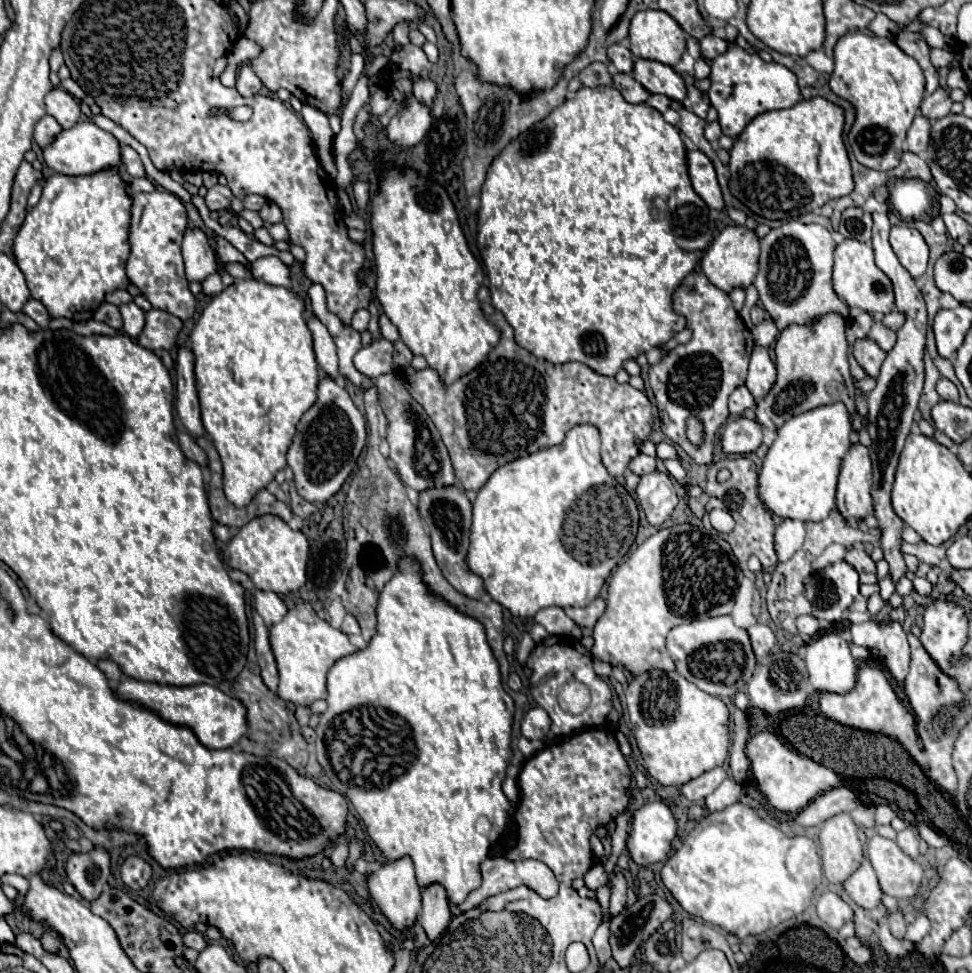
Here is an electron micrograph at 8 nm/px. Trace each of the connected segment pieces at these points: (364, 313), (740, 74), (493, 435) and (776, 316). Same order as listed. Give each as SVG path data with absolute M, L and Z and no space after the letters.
M358 310L352 318L352 328L362 334L362 332L368 330L368 320L370 320L370 312L368 310Z
M738 44L712 60L710 84L710 104L718 110L718 122L722 126L722 132L730 138L736 138L754 116L768 110L792 108L800 100L796 76L786 66L776 62L764 62L758 54L748 54Z
M500 312L488 316L488 322L498 328L500 342L490 350L490 354L478 368L464 374L456 382L446 386L438 378L438 372L432 368L414 370L412 366L404 366L400 370L402 384L412 394L412 398L422 404L422 408L436 424L442 442L452 458L456 482L464 490L480 490L498 466L534 454L538 450L562 444L566 432L580 424L592 424L600 432L602 464L606 466L610 476L620 476L628 468L628 462L638 454L638 444L646 440L652 430L652 404L646 394L632 388L630 384L618 384L614 378L600 376L580 362L552 364L548 360L532 356L528 350L520 348L514 342L514 332Z
M790 220L780 228L772 228L760 240L760 244L760 270L754 278L754 286L762 306L768 310L780 330L790 324L806 326L806 322L814 322L814 318L830 312L848 316L850 308L832 290L832 252L836 242L824 226Z

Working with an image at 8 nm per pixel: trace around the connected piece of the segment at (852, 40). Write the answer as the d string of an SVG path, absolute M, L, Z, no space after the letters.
M848 32L834 46L834 64L830 88L856 110L854 126L848 132L848 142L856 160L874 170L896 168L904 152L906 132L924 98L924 74L918 62L906 56L888 38Z

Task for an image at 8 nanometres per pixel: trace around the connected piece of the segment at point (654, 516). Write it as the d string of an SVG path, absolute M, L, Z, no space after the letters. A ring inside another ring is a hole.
M664 472L644 474L636 488L636 502L650 526L664 524L678 504L672 478Z

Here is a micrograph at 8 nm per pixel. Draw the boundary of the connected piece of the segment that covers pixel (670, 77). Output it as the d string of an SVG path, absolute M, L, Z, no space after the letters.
M638 58L634 62L634 80L640 82L650 94L664 94L678 102L682 102L686 96L684 80L680 78L680 74L656 60Z

